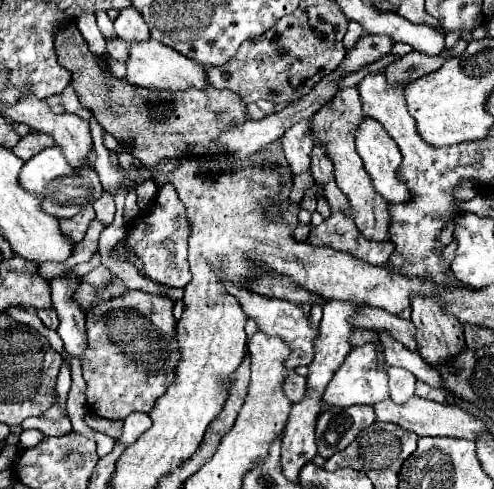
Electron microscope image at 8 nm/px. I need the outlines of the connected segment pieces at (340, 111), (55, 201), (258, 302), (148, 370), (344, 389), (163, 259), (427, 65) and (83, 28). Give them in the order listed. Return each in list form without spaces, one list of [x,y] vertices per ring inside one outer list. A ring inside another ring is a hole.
[[[344,87],[338,91],[338,95],[326,103],[320,111],[312,115],[312,139],[314,145],[322,147],[330,161],[334,163],[334,177],[342,193],[348,197],[352,213],[354,213],[354,223],[360,229],[360,233],[366,239],[372,241],[386,241],[388,239],[388,225],[390,225],[390,215],[386,211],[386,199],[378,195],[372,187],[372,179],[364,169],[364,163],[356,151],[354,145],[354,131],[358,123],[362,121],[362,103],[356,87]]]
[[[50,147],[34,155],[26,161],[26,165],[20,171],[20,183],[24,189],[36,193],[42,197],[42,209],[58,219],[70,219],[76,213],[80,213],[86,205],[92,205],[102,195],[102,185],[98,181],[98,173],[90,163],[84,163],[84,167],[72,169],[70,163],[66,163],[66,157],[62,155],[60,147]]]
[[[226,283],[226,291],[230,295],[234,295],[242,303],[242,307],[244,307],[244,311],[246,311],[246,315],[250,319],[256,319],[260,331],[264,331],[266,335],[282,337],[294,349],[292,355],[286,361],[288,369],[296,369],[298,365],[310,365],[312,363],[312,359],[314,359],[314,343],[316,343],[320,331],[310,325],[310,317],[296,303],[290,303],[286,299],[268,299],[268,297],[262,297],[258,293],[248,291],[248,289],[240,289],[240,287],[232,285],[232,283]]]
[[[126,291],[120,297],[108,299],[92,307],[86,313],[86,333],[88,333],[88,349],[84,355],[84,379],[86,379],[86,399],[88,409],[106,419],[124,421],[130,413],[150,413],[156,399],[166,393],[170,383],[174,381],[174,371],[180,361],[176,319],[172,317],[172,299],[160,295],[148,295],[142,291]]]
[[[364,343],[360,347],[354,347],[346,361],[342,363],[340,371],[336,371],[334,379],[328,383],[324,401],[328,405],[336,407],[350,407],[350,405],[374,405],[380,401],[386,401],[390,397],[388,393],[388,373],[386,369],[378,367],[378,351],[374,343]]]
[[[162,185],[156,195],[156,203],[148,215],[148,211],[140,213],[132,225],[128,227],[126,237],[114,247],[112,255],[124,261],[130,261],[130,257],[138,257],[142,261],[144,275],[152,279],[154,283],[162,283],[166,287],[186,287],[190,283],[190,269],[186,259],[188,249],[188,237],[191,226],[186,217],[186,208],[178,193],[172,185]],[[172,241],[172,251],[170,251]]]
[[[412,51],[404,57],[400,57],[398,61],[394,61],[392,65],[388,65],[388,79],[394,83],[394,81],[416,81],[418,77],[424,77],[428,75],[430,71],[434,71],[436,67],[440,67],[444,61],[446,61],[446,53],[438,55],[438,57],[428,57],[428,55],[422,55],[418,51]]]
[[[82,13],[82,15],[78,15],[76,25],[78,25],[82,37],[86,39],[90,51],[96,53],[98,57],[102,57],[104,51],[106,51],[106,41],[104,41],[104,37],[102,37],[98,25],[96,25],[96,17],[90,15],[90,13]]]

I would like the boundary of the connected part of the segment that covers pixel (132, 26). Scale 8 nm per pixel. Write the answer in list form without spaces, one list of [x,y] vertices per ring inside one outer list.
[[[126,7],[118,13],[118,17],[114,21],[114,29],[116,29],[116,35],[122,37],[124,41],[150,39],[150,31],[148,31],[142,15],[138,11],[134,11],[134,7]]]

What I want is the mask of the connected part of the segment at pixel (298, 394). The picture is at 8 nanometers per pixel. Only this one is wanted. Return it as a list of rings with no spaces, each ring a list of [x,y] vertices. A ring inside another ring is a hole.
[[[288,371],[284,391],[292,403],[298,403],[306,395],[306,377],[300,377],[294,371]]]

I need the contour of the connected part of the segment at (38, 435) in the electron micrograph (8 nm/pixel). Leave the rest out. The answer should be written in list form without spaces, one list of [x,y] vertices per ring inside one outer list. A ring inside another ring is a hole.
[[[22,431],[22,435],[20,435],[20,445],[22,445],[24,449],[28,449],[28,447],[32,447],[32,445],[38,445],[42,439],[44,439],[42,431]]]

